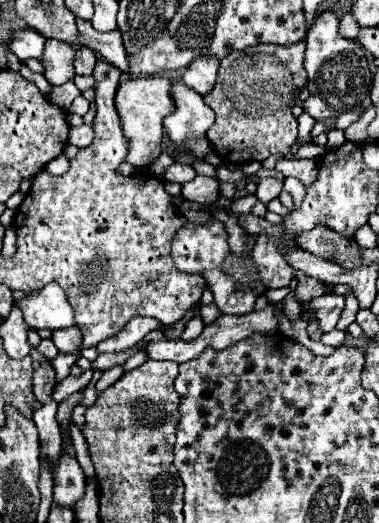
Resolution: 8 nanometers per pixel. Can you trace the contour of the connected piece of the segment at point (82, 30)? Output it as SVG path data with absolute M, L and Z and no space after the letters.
M77 19L77 31L79 31L79 41L97 51L103 59L107 59L111 65L119 67L121 71L129 69L129 61L125 57L125 47L121 41L121 32L119 29L113 29L109 33L99 33L93 29L91 21L85 19Z

